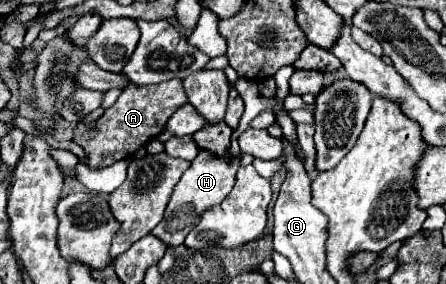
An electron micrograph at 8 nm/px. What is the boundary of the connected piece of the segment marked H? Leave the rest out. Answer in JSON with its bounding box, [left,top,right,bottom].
[151,151,241,245]

